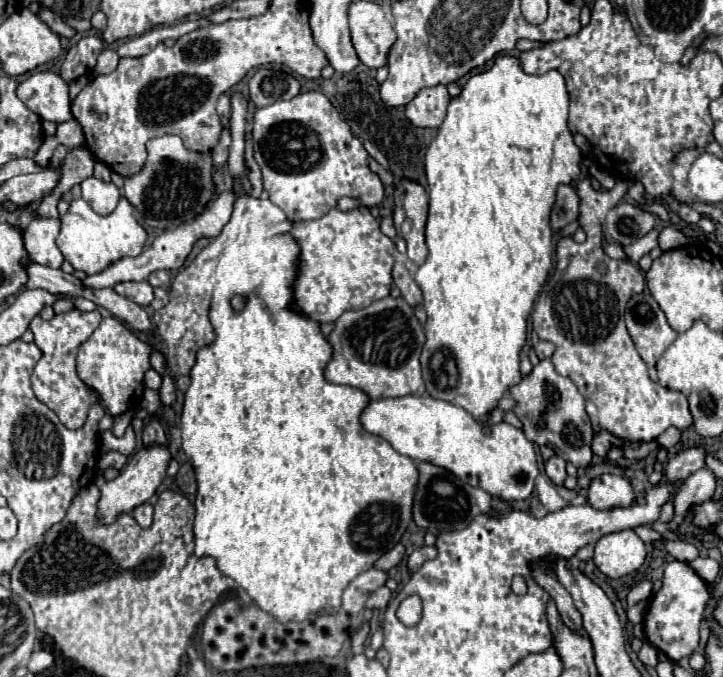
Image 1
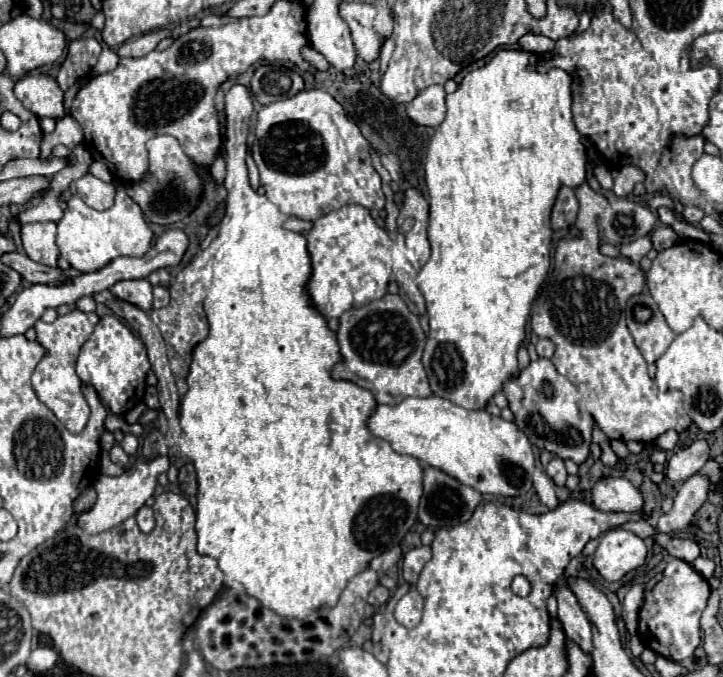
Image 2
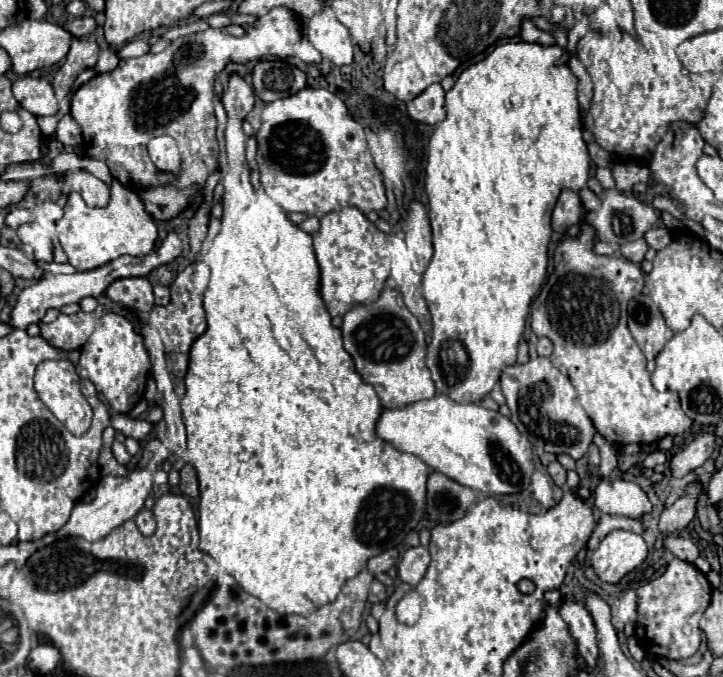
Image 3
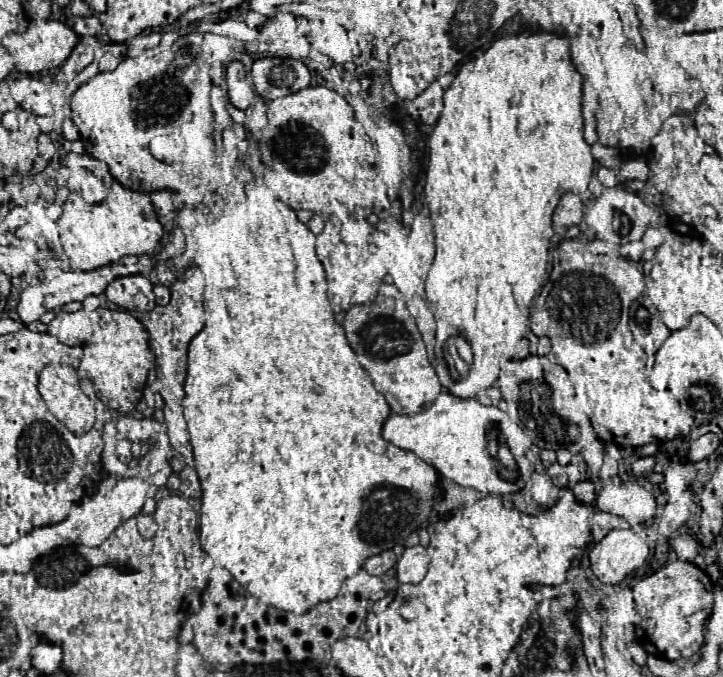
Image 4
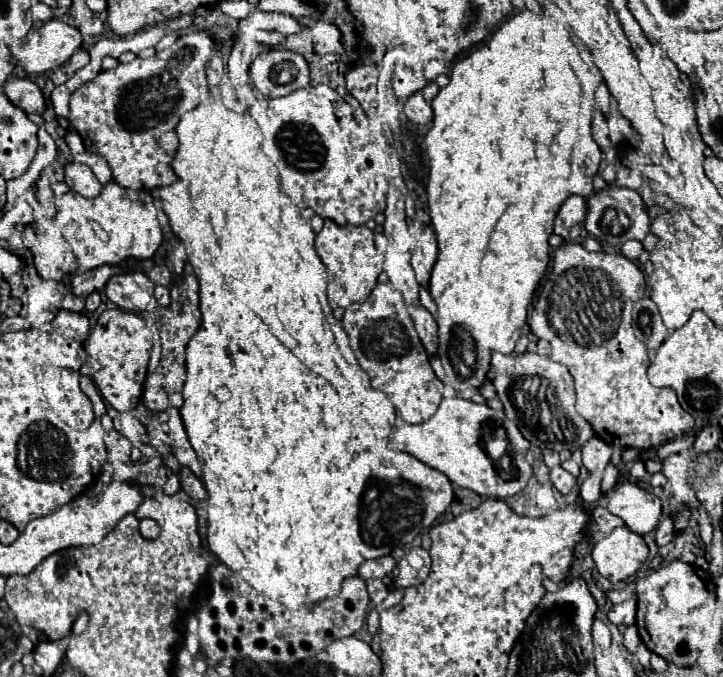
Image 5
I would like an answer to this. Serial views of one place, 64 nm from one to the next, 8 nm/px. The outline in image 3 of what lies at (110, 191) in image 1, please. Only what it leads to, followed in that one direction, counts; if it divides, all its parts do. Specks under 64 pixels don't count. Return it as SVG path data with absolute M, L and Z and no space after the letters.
M76 170L72 174L72 188L80 192L90 208L104 208L104 204L110 200L110 186L86 170Z

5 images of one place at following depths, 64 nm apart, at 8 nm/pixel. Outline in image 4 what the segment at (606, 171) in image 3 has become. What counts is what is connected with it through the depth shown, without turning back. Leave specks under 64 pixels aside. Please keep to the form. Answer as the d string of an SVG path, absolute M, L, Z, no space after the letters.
M599 167L596 177L607 187L613 187L618 184L617 173L610 168Z

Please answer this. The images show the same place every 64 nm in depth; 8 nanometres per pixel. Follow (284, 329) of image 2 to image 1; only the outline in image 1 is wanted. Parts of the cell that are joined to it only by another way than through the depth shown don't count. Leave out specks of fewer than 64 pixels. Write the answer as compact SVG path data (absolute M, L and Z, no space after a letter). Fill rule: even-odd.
M254 220L250 224L250 232L246 236L246 242L238 250L228 250L216 270L218 284L212 294L212 310L210 320L214 324L216 340L210 346L204 346L198 356L196 364L192 368L192 382L186 390L186 406L182 410L182 450L192 460L196 480L198 480L198 492L196 492L196 518L194 518L194 554L210 556L216 560L216 566L222 574L230 576L238 586L246 590L246 594L256 602L256 606L264 612L268 612L274 620L284 622L302 622L318 614L336 614L342 606L342 592L344 588L368 568L374 566L374 562L392 550L408 524L412 522L412 502L414 502L414 490L418 482L418 468L416 462L392 448L388 440L374 436L366 432L360 424L360 414L368 406L370 398L352 386L336 386L324 380L324 366L332 358L332 346L322 336L318 322L304 318L298 312L292 312L288 306L292 302L292 282L296 278L296 264L298 264L298 244L288 234L276 234L268 236L268 224L262 220ZM232 296L246 296L246 308L236 314L230 306Z

